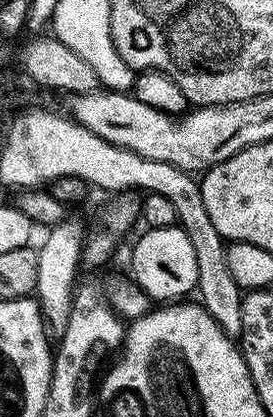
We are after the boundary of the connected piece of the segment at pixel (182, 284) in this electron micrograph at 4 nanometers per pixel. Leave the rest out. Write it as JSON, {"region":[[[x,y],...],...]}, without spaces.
{"region":[[[178,224],[160,229],[147,229],[131,249],[130,276],[155,303],[175,303],[197,289],[197,251],[189,243],[189,235]]]}

